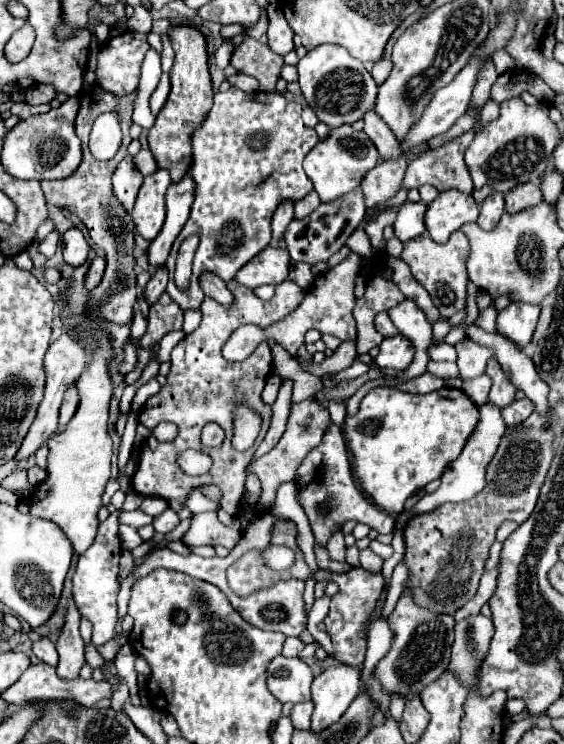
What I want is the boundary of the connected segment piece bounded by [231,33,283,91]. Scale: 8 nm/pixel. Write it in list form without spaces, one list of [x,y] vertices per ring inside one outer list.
[[[243,33],[241,45],[233,49],[231,65],[239,73],[255,77],[261,83],[261,91],[273,91],[283,67],[283,57],[275,55],[265,43],[259,43]]]

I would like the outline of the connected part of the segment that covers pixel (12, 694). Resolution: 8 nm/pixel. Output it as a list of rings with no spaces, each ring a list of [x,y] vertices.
[[[35,663],[31,665],[15,685],[11,685],[7,691],[1,693],[1,697],[7,703],[25,703],[31,699],[73,699],[85,707],[95,707],[95,703],[103,697],[111,697],[111,687],[107,681],[95,681],[95,679],[59,679],[59,675],[55,673],[55,667],[47,665],[47,663]]]

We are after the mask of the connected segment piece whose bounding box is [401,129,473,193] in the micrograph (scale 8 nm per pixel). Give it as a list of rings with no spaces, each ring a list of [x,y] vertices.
[[[473,129],[467,131],[465,135],[461,135],[459,139],[453,139],[451,143],[445,143],[439,149],[431,149],[431,151],[419,153],[415,159],[409,161],[409,167],[407,167],[407,173],[405,173],[405,179],[403,179],[401,187],[403,189],[417,189],[417,187],[429,183],[429,185],[437,187],[439,191],[459,189],[463,193],[471,193],[473,191],[473,181],[471,181],[471,175],[469,175],[467,165],[463,161],[463,155],[465,155],[465,151],[467,151],[471,141],[473,141]]]

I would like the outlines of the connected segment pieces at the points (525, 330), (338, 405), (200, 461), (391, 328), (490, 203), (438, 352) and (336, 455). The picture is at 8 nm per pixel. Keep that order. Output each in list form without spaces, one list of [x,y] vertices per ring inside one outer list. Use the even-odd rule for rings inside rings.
[[[511,303],[497,315],[497,333],[523,349],[533,337],[537,319],[539,319],[537,305]]]
[[[343,399],[343,401],[329,401],[327,403],[327,409],[329,409],[329,413],[331,413],[331,419],[335,419],[335,423],[339,425],[339,427],[343,427],[343,417],[345,417],[345,407],[347,407],[347,399]]]
[[[189,449],[189,451],[181,453],[181,457],[179,457],[179,467],[181,467],[185,473],[189,473],[189,475],[203,475],[203,473],[207,473],[209,467],[211,467],[211,459],[209,459],[205,453],[201,453],[201,451]]]
[[[381,311],[381,313],[375,317],[375,327],[377,327],[377,331],[379,331],[383,337],[393,337],[393,335],[399,333],[397,327],[391,323],[387,311]]]
[[[493,191],[493,193],[489,193],[487,199],[483,201],[483,205],[481,205],[481,215],[479,215],[477,223],[479,223],[479,227],[483,227],[485,231],[491,231],[491,229],[499,223],[499,219],[501,219],[503,213],[505,213],[503,193]]]
[[[441,343],[441,345],[431,345],[427,349],[429,359],[431,361],[455,361],[457,359],[457,351],[451,351],[451,345]]]
[[[331,421],[321,443],[317,447],[313,447],[307,457],[303,459],[303,463],[297,467],[297,501],[301,503],[301,507],[305,509],[307,517],[309,517],[309,525],[313,529],[315,541],[325,547],[327,541],[333,537],[333,533],[337,529],[341,529],[347,521],[355,521],[355,523],[363,523],[369,525],[371,529],[375,529],[377,533],[393,533],[393,525],[395,521],[391,519],[391,515],[375,509],[373,505],[369,505],[365,499],[361,499],[359,491],[355,489],[351,475],[349,475],[349,461],[347,461],[347,451],[343,445],[343,437],[341,437],[341,429]],[[327,495],[333,495],[333,513],[329,513],[327,517],[317,513],[317,507],[321,501],[327,501]]]

